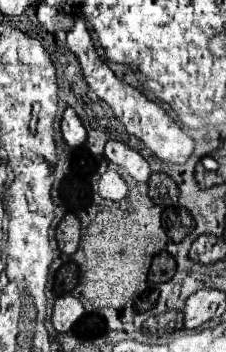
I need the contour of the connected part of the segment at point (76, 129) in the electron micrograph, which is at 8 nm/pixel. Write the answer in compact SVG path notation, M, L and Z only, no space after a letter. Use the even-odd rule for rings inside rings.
M66 107L66 111L64 111L62 137L70 147L80 147L86 143L86 129L72 107Z

